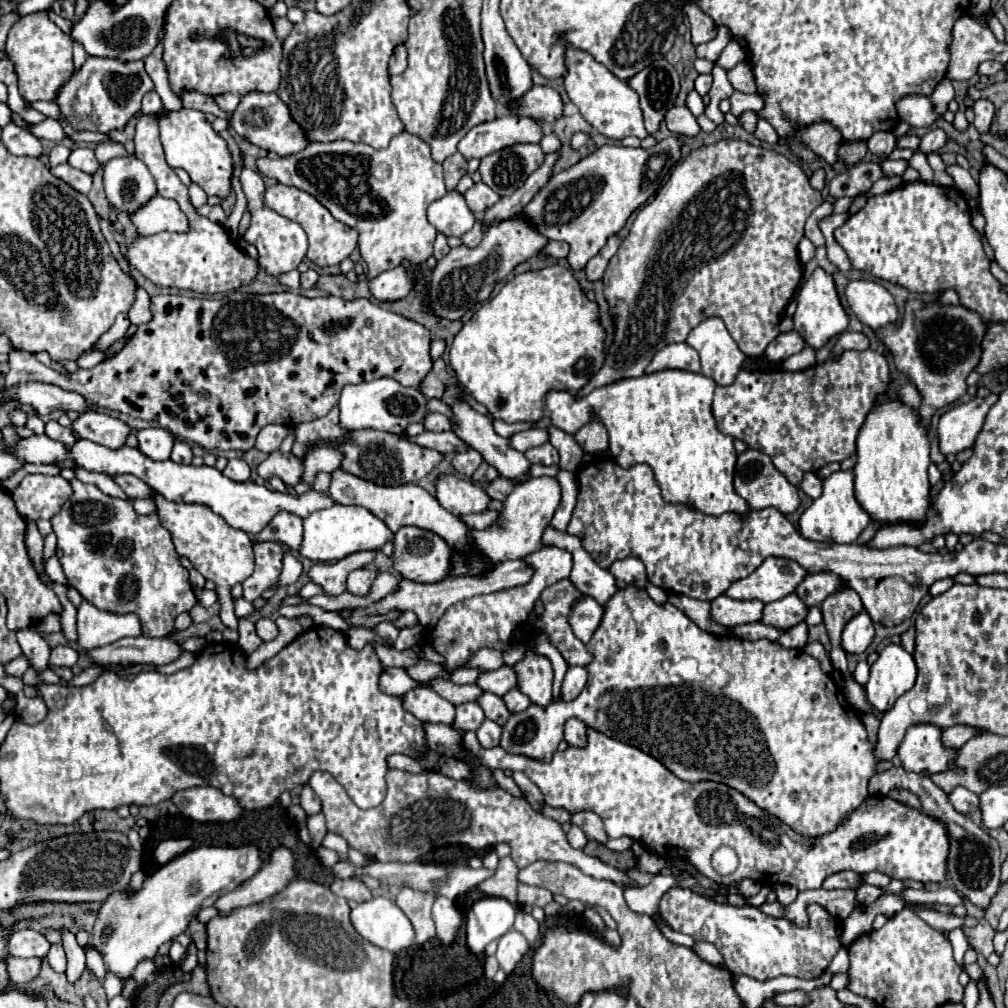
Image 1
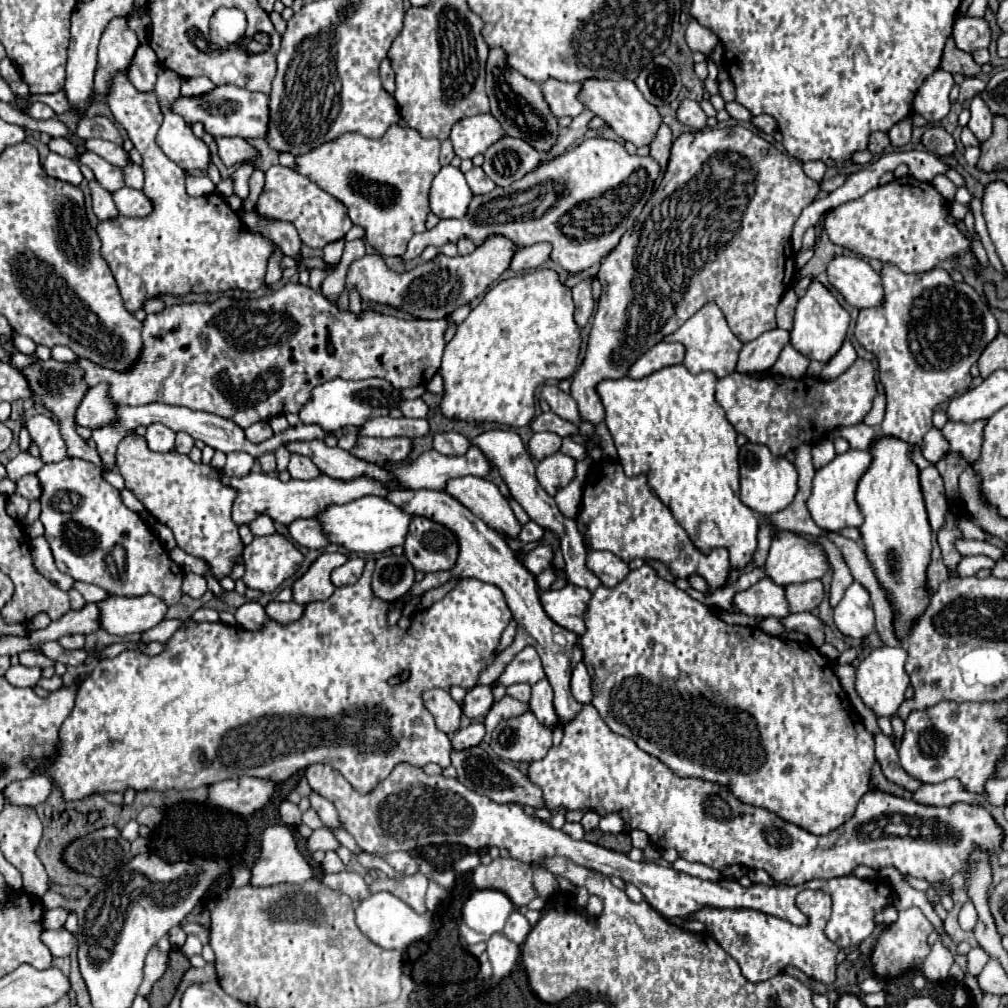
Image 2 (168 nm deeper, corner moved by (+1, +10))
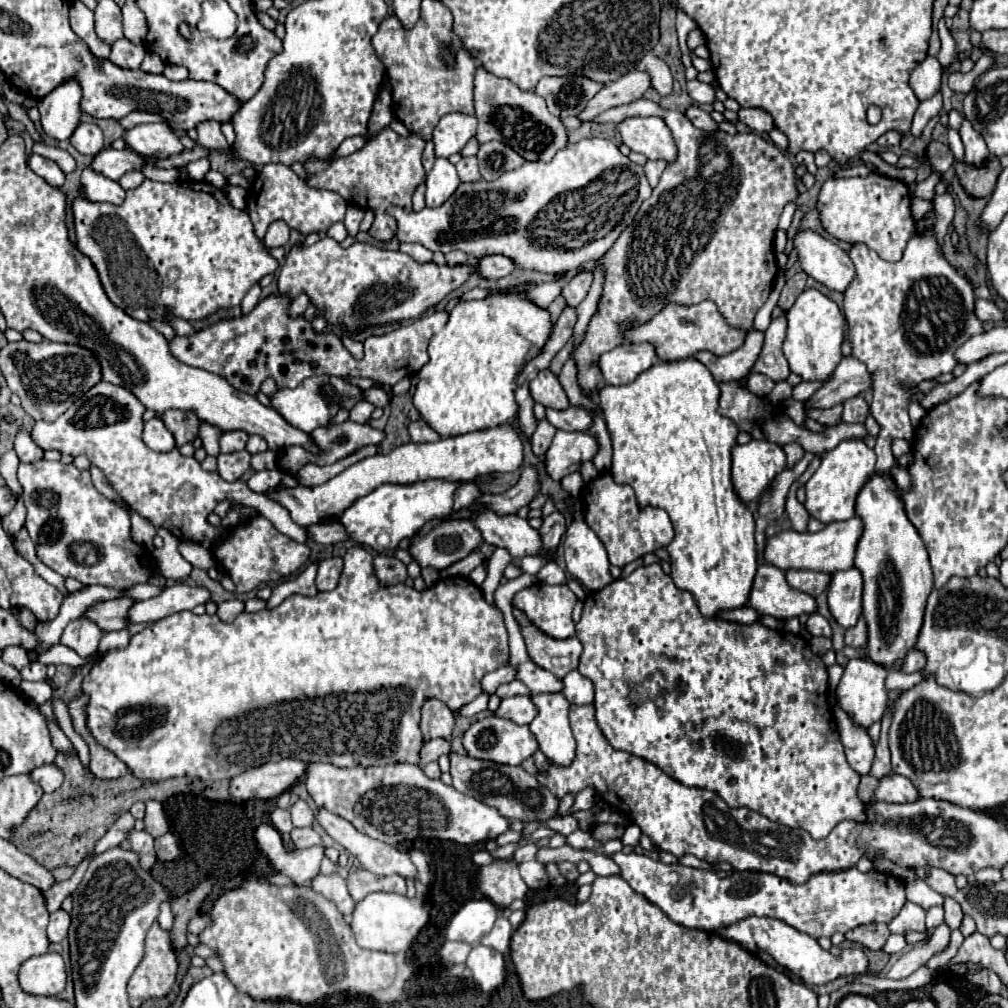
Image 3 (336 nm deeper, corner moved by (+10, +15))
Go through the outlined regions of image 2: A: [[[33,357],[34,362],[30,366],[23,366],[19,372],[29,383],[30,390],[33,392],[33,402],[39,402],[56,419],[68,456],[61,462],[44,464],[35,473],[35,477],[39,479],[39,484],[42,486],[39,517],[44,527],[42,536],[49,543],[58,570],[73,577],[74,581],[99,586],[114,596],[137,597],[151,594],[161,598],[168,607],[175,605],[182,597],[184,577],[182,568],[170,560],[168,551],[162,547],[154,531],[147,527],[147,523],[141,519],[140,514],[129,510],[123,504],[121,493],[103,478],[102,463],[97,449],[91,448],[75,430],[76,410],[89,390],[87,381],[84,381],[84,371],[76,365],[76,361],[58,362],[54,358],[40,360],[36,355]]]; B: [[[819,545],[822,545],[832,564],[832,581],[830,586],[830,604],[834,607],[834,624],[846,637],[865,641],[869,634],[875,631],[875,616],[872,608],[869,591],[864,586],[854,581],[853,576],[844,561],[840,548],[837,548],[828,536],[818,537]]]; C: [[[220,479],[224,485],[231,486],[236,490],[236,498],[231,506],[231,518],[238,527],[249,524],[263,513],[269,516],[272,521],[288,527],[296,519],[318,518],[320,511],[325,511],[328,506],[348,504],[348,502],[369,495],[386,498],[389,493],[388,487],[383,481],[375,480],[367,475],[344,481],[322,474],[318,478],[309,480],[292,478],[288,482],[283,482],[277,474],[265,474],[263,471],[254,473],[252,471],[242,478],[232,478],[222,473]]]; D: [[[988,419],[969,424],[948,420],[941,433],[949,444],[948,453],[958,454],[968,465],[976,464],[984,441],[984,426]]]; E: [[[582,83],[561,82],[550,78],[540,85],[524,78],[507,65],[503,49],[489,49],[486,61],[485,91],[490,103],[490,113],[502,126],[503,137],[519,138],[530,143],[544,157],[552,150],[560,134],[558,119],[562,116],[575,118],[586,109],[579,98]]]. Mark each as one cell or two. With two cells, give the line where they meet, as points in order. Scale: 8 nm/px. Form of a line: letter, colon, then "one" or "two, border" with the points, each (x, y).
A: two, border (68, 457), (87, 459), (101, 467)
B: two, border (854, 581), (844, 590), (840, 600), (834, 607)
C: one
D: one
E: two, border (542, 85), (543, 97), (550, 111), (557, 119)

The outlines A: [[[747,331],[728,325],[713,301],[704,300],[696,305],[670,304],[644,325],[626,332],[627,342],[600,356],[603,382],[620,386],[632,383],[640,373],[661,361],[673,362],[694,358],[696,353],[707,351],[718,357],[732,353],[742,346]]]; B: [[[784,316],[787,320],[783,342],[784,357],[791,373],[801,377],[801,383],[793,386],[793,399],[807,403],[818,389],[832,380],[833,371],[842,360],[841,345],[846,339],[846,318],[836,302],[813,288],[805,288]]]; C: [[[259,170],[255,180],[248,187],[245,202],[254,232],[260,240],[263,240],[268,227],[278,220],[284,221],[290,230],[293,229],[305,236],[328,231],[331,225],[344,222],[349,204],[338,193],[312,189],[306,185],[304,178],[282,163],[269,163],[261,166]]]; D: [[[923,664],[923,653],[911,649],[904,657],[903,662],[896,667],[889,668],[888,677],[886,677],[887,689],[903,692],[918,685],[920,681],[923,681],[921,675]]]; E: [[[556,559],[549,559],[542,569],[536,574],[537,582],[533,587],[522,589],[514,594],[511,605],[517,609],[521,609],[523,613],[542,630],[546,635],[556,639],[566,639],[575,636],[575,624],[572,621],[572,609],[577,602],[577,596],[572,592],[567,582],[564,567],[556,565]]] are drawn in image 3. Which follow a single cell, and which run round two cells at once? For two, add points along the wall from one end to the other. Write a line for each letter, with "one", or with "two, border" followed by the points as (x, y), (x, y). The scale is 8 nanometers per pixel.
A: two, border (627, 342), (650, 342), (655, 346), (655, 352), (660, 361)
B: two, border (832, 374), (821, 380), (801, 380)
C: one
D: two, border (896, 666), (899, 670), (906, 673), (916, 670), (920, 672)
E: two, border (537, 582), (551, 584), (564, 584)

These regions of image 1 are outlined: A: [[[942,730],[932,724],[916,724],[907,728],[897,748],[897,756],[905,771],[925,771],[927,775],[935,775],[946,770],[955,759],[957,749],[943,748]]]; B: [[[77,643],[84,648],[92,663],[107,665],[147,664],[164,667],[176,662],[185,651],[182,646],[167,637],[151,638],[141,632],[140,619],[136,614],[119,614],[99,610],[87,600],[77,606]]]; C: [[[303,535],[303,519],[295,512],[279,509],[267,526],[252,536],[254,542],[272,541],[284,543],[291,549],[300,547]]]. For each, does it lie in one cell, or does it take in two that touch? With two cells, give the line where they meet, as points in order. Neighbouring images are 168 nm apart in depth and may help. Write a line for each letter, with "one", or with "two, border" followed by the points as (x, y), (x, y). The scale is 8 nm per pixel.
A: one
B: two, border (141, 635), (121, 637), (86, 651)
C: one

